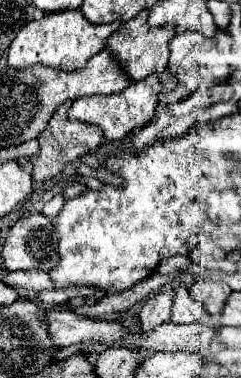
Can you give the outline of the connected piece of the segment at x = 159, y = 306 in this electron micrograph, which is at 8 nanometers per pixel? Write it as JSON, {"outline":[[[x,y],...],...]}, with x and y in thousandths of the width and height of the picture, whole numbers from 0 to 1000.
{"outline":[[[676,767],[651,783],[618,788],[577,831],[585,868],[618,878],[660,857],[710,852],[710,804],[718,804],[718,767]]]}

